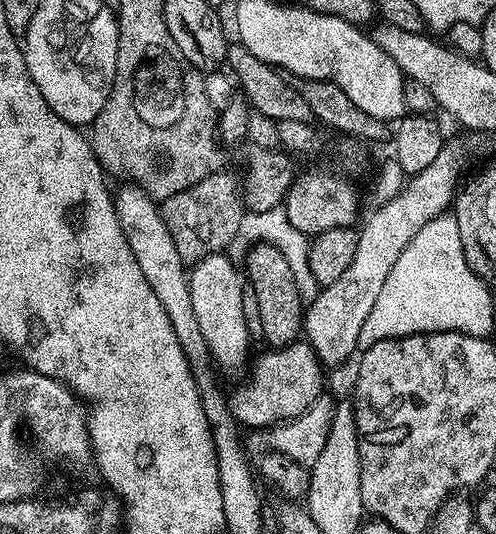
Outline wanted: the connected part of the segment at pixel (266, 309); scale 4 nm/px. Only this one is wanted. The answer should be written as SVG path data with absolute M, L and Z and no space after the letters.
M255 243L245 252L245 255L244 275L249 287L256 289L265 346L277 349L286 347L289 343L299 342L303 334L304 300L296 285L296 277L292 277L292 265L288 265L284 253L280 253L280 249L276 249L271 243Z

